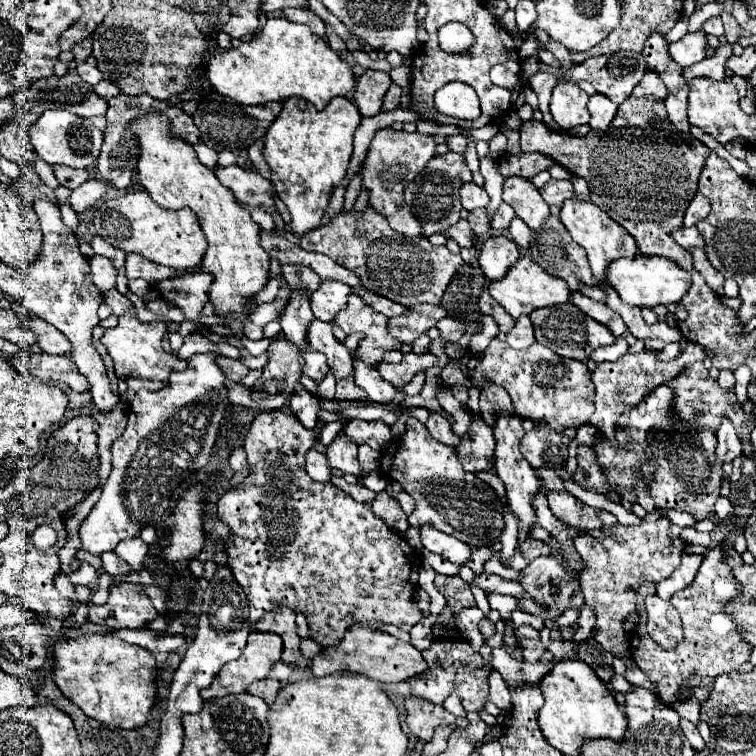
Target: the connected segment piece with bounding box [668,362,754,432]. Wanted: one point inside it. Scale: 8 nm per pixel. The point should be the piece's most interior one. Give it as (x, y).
(699, 400)

